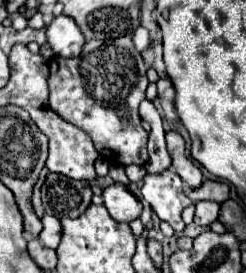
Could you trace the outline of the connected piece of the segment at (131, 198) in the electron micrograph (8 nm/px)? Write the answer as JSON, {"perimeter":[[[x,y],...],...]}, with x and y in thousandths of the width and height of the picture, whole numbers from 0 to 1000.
{"perimeter":[[[455,674],[415,703],[423,755],[472,813],[537,813],[569,799],[577,747],[504,674]]]}

